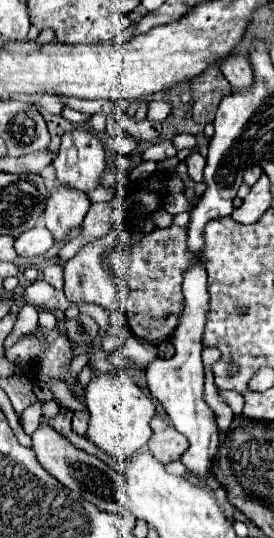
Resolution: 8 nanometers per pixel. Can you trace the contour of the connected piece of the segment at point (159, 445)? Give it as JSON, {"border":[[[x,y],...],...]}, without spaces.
{"border":[[[154,415],[150,425],[152,425],[152,437],[148,441],[148,447],[154,459],[160,463],[178,461],[184,455],[184,451],[188,449],[188,439],[180,435],[174,427],[164,423],[160,415]]]}

